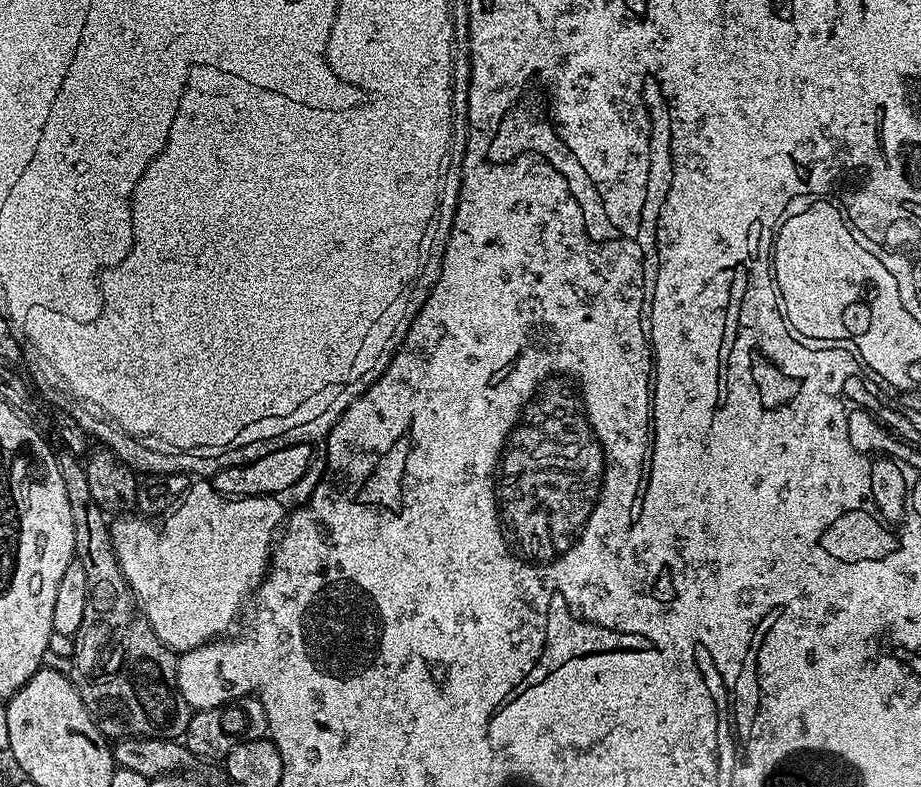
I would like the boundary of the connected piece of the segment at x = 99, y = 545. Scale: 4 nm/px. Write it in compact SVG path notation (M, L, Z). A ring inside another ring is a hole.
M61 451L58 467L62 483L66 486L66 499L70 501L70 515L74 518L75 559L82 562L86 570L86 614L82 614L82 626L78 626L72 644L72 672L70 679L78 690L92 721L108 738L145 736L146 738L166 738L180 740L193 714L186 698L178 690L176 681L177 653L165 646L154 634L148 617L140 611L138 601L132 594L132 587L120 569L116 551L112 549L112 529L109 517L100 509L98 502L90 495L90 482L81 457L69 451Z

